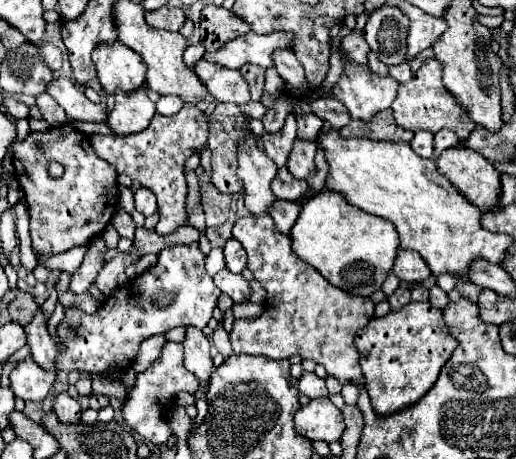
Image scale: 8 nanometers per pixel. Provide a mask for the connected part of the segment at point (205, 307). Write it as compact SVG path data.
M198 242L170 246L160 252L156 266L152 266L138 278L130 280L126 286L118 286L104 300L104 304L96 310L96 314L88 316L76 308L66 310L64 320L57 327L58 338L66 346L66 352L62 352L56 358L56 366L60 370L68 370L68 372L70 370L86 370L86 372L96 372L96 374L104 374L108 368L126 370L132 364L132 360L140 348L140 342L144 338L148 338L152 334L164 334L176 326L196 326L202 330L208 324L208 320L212 318L212 310L216 308L218 296L222 294L216 288L214 280L206 274L204 260L206 260L206 256L200 252Z

